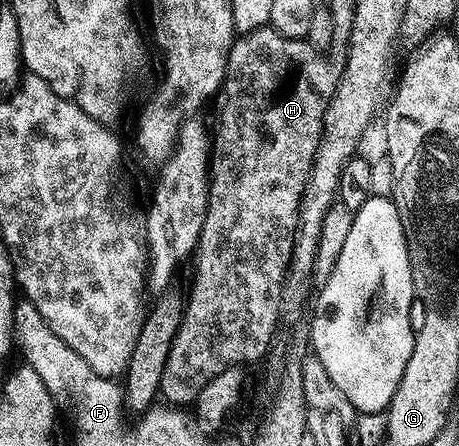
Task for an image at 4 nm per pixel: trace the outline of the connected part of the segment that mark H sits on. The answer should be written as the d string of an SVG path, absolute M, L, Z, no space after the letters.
M272 27L256 28L253 32L238 35L234 39L227 66L225 67L225 80L219 89L219 101L221 100L221 121L215 128L215 139L212 141L211 163L209 165L209 201L207 202L207 214L203 218L203 230L197 239L195 249L195 261L197 269L193 272L193 285L187 291L185 313L181 319L179 330L175 334L175 342L171 342L171 354L167 354L167 366L163 366L163 382L160 395L166 396L168 403L173 406L189 406L196 401L197 396L205 389L207 382L228 368L249 366L252 360L257 360L266 355L269 345L273 342L273 336L277 332L277 322L281 318L283 303L281 303L281 291L287 288L286 272L292 262L294 240L297 237L298 212L303 198L304 188L307 186L311 174L313 158L319 150L321 135L324 130L324 114L328 110L334 94L337 92L337 83L341 81L342 65L333 60L328 60L324 51L317 51L304 39L282 39L282 44L273 44L275 32Z

